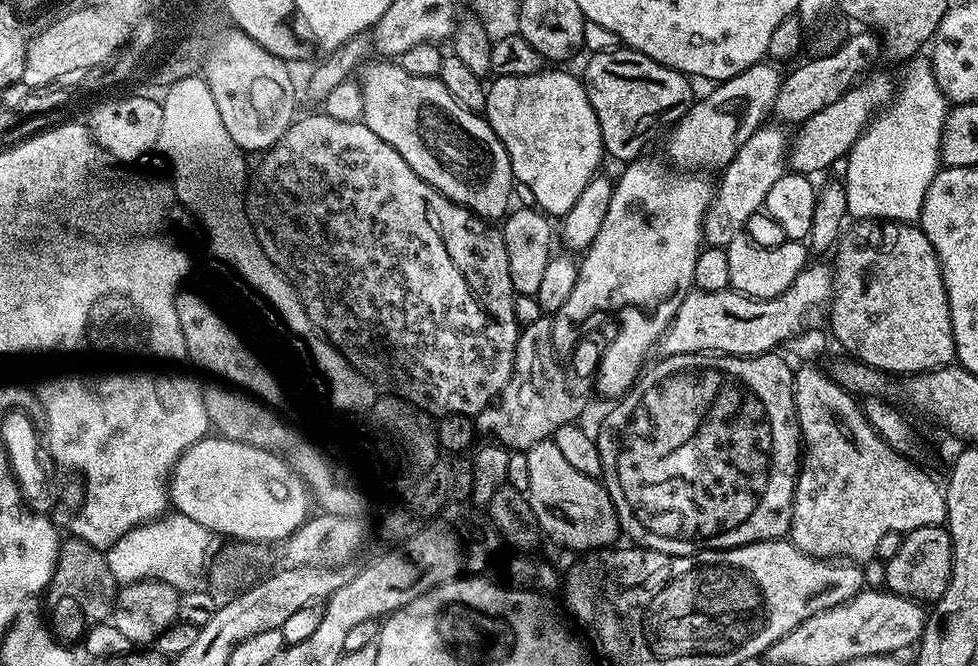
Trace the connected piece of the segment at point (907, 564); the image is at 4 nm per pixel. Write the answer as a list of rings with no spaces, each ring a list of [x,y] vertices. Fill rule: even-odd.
[[[947,527],[916,528],[907,533],[896,548],[896,553],[884,568],[887,591],[906,596],[917,602],[936,602],[948,586],[952,572],[952,544]]]

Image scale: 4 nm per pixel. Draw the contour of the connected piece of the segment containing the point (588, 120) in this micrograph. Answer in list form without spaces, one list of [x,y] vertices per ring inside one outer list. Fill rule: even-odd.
[[[541,70],[529,76],[496,76],[493,84],[487,85],[483,115],[510,158],[515,183],[528,187],[539,211],[552,218],[563,218],[570,206],[578,202],[578,194],[586,190],[586,182],[601,171],[600,159],[605,159],[606,153],[598,118],[594,106],[590,106],[583,79],[568,72],[548,71]]]

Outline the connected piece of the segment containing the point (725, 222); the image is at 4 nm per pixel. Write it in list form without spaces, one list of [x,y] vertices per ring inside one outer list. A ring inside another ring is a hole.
[[[760,128],[753,136],[745,135],[737,147],[736,157],[723,169],[724,178],[715,191],[712,206],[704,217],[704,238],[709,245],[727,246],[732,239],[749,226],[748,219],[764,207],[770,188],[786,174],[784,151],[789,151],[790,140],[780,128]]]

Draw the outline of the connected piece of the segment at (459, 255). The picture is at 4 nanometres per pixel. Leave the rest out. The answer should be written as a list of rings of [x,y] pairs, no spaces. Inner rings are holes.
[[[434,188],[434,198],[428,198],[426,202],[436,210],[440,222],[444,224],[446,242],[448,242],[450,254],[456,260],[456,264],[454,264],[456,270],[460,272],[460,276],[462,276],[462,272],[468,276],[472,288],[478,292],[482,302],[492,310],[492,322],[486,322],[486,324],[488,326],[500,326],[498,330],[500,330],[502,342],[504,340],[516,340],[518,325],[512,309],[514,293],[510,282],[510,262],[506,258],[503,235],[497,229],[495,232],[492,229],[495,227],[489,226],[481,217],[473,216],[468,209],[460,207],[452,200],[447,200],[437,188]],[[434,198],[442,198],[440,206],[434,206],[438,202]]]

